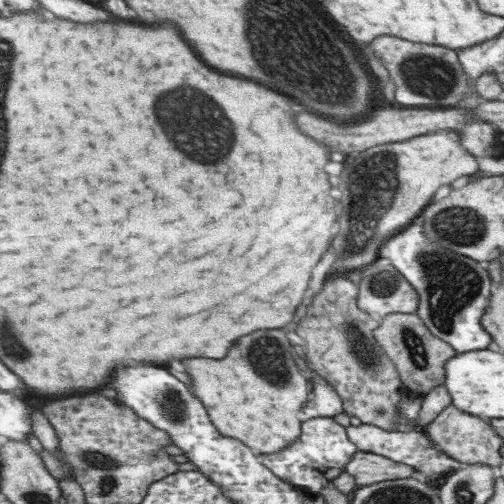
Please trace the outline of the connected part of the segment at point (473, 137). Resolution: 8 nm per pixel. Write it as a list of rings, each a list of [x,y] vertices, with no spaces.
[[[475,119],[467,121],[463,127],[453,131],[458,134],[461,146],[469,150],[473,156],[500,157],[501,150],[498,149],[496,138],[493,136],[493,124]]]

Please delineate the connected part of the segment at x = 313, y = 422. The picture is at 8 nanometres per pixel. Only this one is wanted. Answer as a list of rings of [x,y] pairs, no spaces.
[[[317,417],[301,423],[301,434],[289,446],[273,454],[259,454],[258,458],[261,465],[279,479],[285,479],[291,485],[317,493],[329,480],[333,480],[344,470],[357,451],[357,447],[347,438],[343,426],[337,424],[332,417]]]

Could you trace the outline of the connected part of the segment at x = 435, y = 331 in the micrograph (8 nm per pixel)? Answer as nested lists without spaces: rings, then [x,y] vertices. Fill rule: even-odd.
[[[420,219],[414,221],[413,224],[409,224],[407,228],[401,228],[401,232],[397,232],[392,239],[385,241],[385,245],[380,251],[381,257],[387,258],[391,262],[390,267],[401,274],[401,277],[417,293],[418,306],[414,313],[423,321],[425,328],[433,336],[449,343],[458,354],[487,348],[489,336],[479,326],[479,316],[483,314],[483,308],[485,308],[485,302],[487,302],[487,296],[489,296],[489,276],[485,272],[485,262],[477,264],[476,261],[460,256],[459,253],[453,254],[449,250],[435,248],[435,244],[429,244],[425,240],[425,236],[421,234],[421,224],[419,222],[421,222]]]

